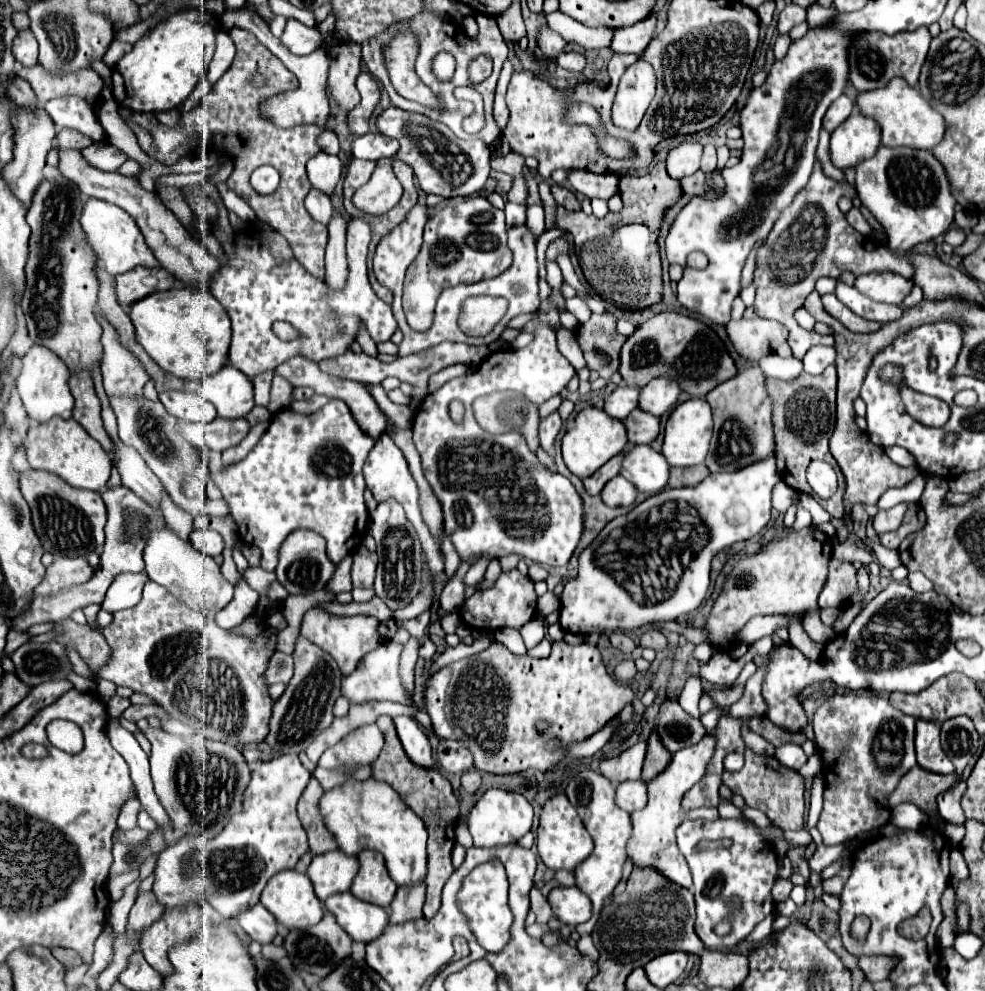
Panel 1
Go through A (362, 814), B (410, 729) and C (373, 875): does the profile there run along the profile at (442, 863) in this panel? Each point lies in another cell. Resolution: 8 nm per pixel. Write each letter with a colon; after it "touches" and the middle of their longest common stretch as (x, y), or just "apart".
A: touches (414, 813)
B: touches (405, 751)
C: apart

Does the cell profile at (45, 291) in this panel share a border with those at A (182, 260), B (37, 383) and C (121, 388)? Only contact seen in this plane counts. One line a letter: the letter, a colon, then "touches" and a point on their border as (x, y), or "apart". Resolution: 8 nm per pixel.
A: touches (75, 184)
B: touches (55, 354)
C: touches (100, 336)

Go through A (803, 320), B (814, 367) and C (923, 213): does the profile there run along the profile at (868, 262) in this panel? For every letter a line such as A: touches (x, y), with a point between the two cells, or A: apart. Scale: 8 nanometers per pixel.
A: touches (798, 323)
B: touches (817, 345)
C: touches (909, 249)

